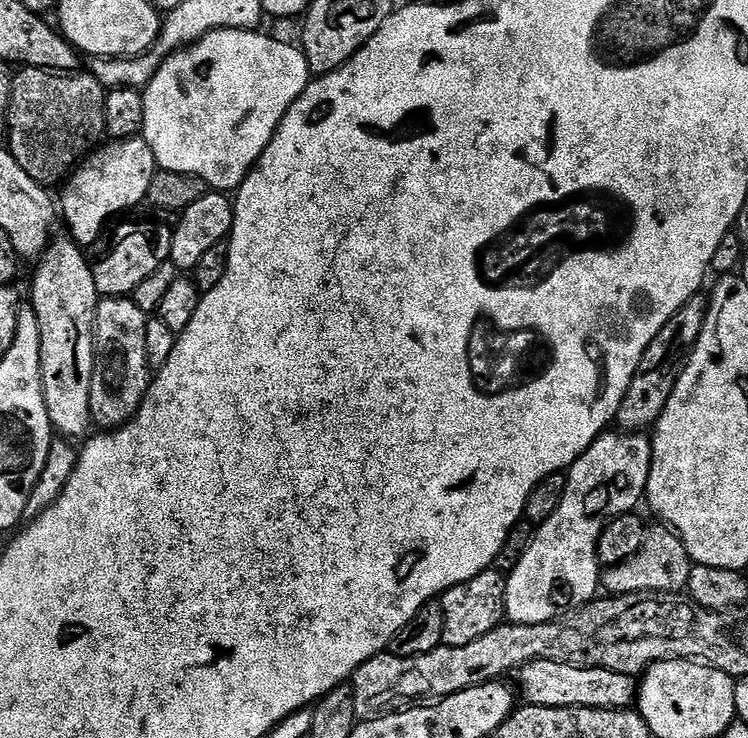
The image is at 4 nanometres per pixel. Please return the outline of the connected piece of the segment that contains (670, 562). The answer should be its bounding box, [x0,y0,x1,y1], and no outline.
[600,526,694,596]

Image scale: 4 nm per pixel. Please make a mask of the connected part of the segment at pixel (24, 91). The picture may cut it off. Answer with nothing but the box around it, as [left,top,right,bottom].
[6,66,106,185]

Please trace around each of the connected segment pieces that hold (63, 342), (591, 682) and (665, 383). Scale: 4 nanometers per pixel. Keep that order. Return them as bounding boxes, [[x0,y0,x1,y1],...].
[[30,239,98,437],[514,660,638,712],[615,294,709,434]]

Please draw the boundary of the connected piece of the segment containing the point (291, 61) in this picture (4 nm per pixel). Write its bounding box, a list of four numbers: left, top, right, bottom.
[142,28,310,190]

